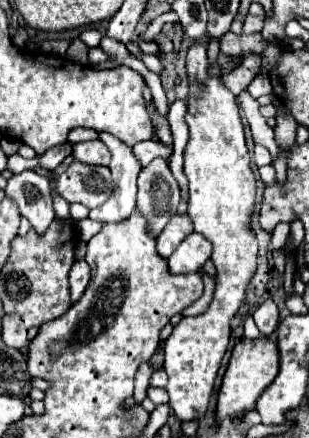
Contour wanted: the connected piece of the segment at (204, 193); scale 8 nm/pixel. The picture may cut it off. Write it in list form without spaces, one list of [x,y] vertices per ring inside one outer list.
[[[194,44],[188,50],[186,68],[190,78],[186,114],[190,140],[184,152],[184,174],[190,182],[188,216],[194,222],[194,230],[214,244],[212,262],[216,266],[216,290],[208,310],[180,320],[166,340],[166,390],[170,394],[170,406],[182,422],[198,420],[208,408],[214,380],[230,342],[230,322],[246,298],[246,288],[258,264],[258,238],[250,226],[256,206],[256,178],[250,168],[236,96],[224,88],[218,76],[208,76],[206,46]]]

